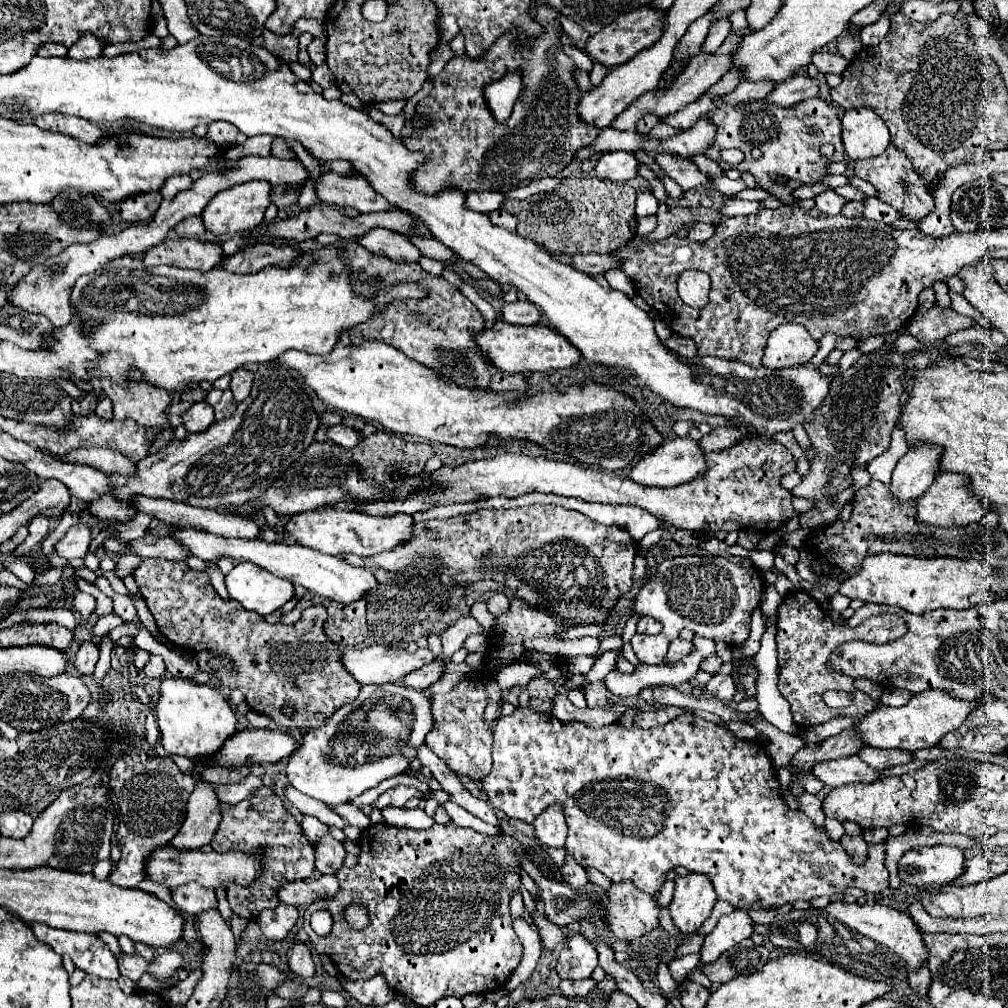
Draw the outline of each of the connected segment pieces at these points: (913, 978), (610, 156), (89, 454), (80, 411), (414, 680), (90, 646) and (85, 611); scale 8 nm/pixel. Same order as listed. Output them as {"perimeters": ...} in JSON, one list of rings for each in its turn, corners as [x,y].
{"perimeters":[[[[924,967],[922,971],[912,973],[912,975],[908,977],[908,985],[910,985],[910,989],[912,989],[914,993],[918,993],[918,995],[926,995],[928,985],[930,985],[930,971]]],[[[612,151],[606,155],[600,155],[594,165],[594,175],[600,179],[608,179],[614,183],[624,183],[632,177],[636,177],[636,157],[634,153],[626,151]]],[[[74,449],[70,455],[60,455],[56,459],[62,459],[66,463],[82,463],[88,467],[94,467],[106,475],[118,473],[118,475],[134,475],[136,463],[126,459],[126,455],[112,451],[112,449]]],[[[88,393],[82,401],[72,403],[72,411],[74,411],[74,415],[92,415],[96,405],[98,405],[98,399],[92,393]]],[[[432,661],[430,665],[420,667],[418,671],[410,671],[410,675],[406,675],[406,679],[402,679],[402,685],[412,687],[416,691],[422,691],[428,685],[432,685],[434,681],[438,681],[442,671],[444,671],[444,667],[440,663],[436,663],[436,661]]],[[[84,641],[74,657],[74,667],[80,673],[92,673],[98,663],[98,657],[100,657],[100,645],[94,641]]],[[[78,592],[72,602],[72,607],[81,615],[81,621],[83,623],[88,622],[95,605],[95,598],[84,592]]]]}

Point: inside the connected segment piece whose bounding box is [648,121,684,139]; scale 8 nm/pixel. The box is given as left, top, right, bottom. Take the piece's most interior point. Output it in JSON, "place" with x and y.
{"place":[661,131]}

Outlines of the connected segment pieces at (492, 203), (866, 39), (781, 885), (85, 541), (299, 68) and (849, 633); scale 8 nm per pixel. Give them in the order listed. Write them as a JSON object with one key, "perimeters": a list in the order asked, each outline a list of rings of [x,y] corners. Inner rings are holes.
{"perimeters":[[[[468,191],[466,193],[466,207],[478,213],[490,213],[494,209],[500,209],[500,203],[504,201],[502,193],[498,191]]],[[[884,11],[876,23],[866,25],[866,27],[862,29],[862,35],[860,35],[862,45],[864,45],[864,47],[878,45],[878,43],[886,37],[886,31],[890,31],[890,15]]],[[[516,707],[512,715],[502,715],[494,723],[494,745],[492,745],[492,771],[490,775],[484,777],[482,785],[484,791],[490,799],[490,803],[500,809],[504,815],[532,823],[534,815],[540,815],[548,805],[552,803],[562,803],[564,813],[566,813],[566,823],[568,823],[568,839],[566,839],[566,851],[582,865],[582,867],[594,867],[600,873],[604,873],[610,881],[622,881],[622,879],[632,879],[642,891],[646,893],[658,893],[662,887],[664,875],[678,867],[684,865],[688,871],[694,873],[704,873],[712,879],[714,889],[718,893],[718,899],[724,899],[732,903],[734,907],[746,907],[746,909],[780,909],[782,905],[790,903],[794,905],[798,899],[800,901],[812,901],[816,897],[832,897],[832,895],[842,895],[848,889],[860,889],[864,893],[878,893],[888,887],[888,869],[884,865],[886,861],[886,839],[880,843],[870,843],[868,845],[868,857],[864,863],[854,863],[850,853],[840,845],[840,841],[828,837],[826,829],[816,827],[810,817],[806,817],[798,809],[790,809],[780,793],[780,783],[776,779],[776,769],[766,755],[766,747],[760,741],[742,741],[734,737],[730,731],[724,731],[716,723],[704,721],[696,715],[678,715],[666,725],[658,725],[652,729],[642,729],[642,727],[632,727],[624,729],[618,723],[604,725],[604,727],[590,727],[580,721],[570,721],[562,723],[554,715],[538,713],[532,709],[522,709]]],[[[74,525],[66,537],[56,545],[56,553],[64,559],[84,559],[90,545],[90,529],[84,525]]],[[[278,58],[278,60],[281,65],[288,66],[303,81],[309,82],[311,80],[311,76],[312,76],[311,70],[308,67],[306,67],[305,65],[302,65],[298,62],[295,62],[295,63],[286,62],[279,58]]],[[[796,591],[784,597],[784,603],[780,607],[780,617],[778,617],[778,633],[776,633],[776,643],[778,643],[778,689],[784,695],[784,699],[790,703],[794,721],[800,729],[824,723],[832,717],[840,715],[860,715],[872,711],[872,697],[858,691],[854,687],[854,679],[848,675],[838,675],[830,667],[830,655],[840,647],[842,643],[848,641],[868,641],[868,643],[890,643],[896,641],[906,633],[906,621],[900,615],[876,615],[866,619],[858,627],[844,627],[844,625],[834,625],[832,619],[824,621],[824,611],[818,605],[812,605],[812,599],[804,591]],[[828,689],[842,689],[850,691],[854,695],[854,703],[844,709],[832,709],[822,701],[822,693]]]]}

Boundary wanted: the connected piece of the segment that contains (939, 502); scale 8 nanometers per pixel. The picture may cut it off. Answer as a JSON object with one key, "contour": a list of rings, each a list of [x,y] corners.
{"contour":[[[958,473],[938,475],[934,483],[926,489],[926,495],[918,499],[916,509],[918,509],[918,523],[934,527],[954,527],[954,525],[966,527],[970,523],[978,523],[986,513],[986,505],[966,489],[966,477]]]}

